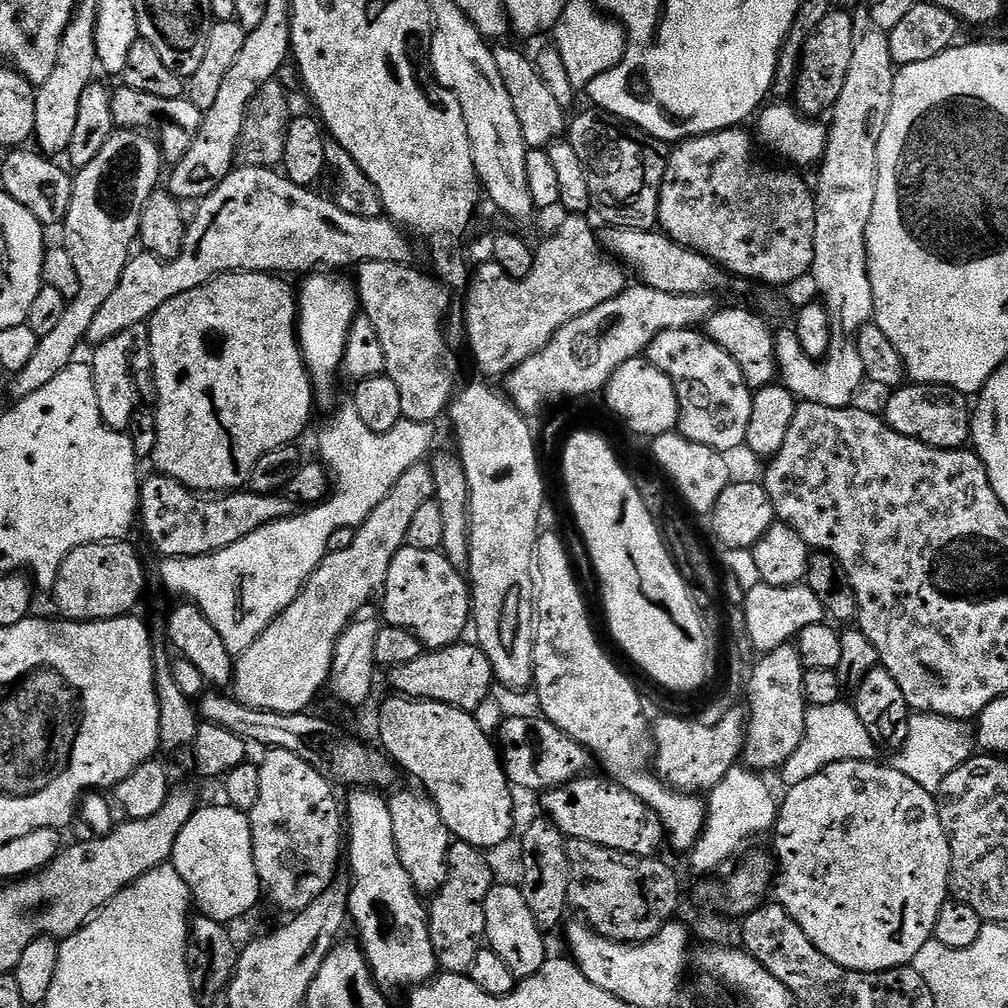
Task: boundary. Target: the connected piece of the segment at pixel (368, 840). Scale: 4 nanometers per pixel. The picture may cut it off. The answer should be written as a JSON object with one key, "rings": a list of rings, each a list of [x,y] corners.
{"rings":[[[356,788],[346,804],[346,864],[352,867],[348,889],[348,915],[356,923],[362,949],[372,977],[381,989],[405,988],[427,984],[437,975],[438,965],[430,942],[426,904],[416,891],[410,874],[398,862],[394,846],[394,826],[387,799],[379,791]]]}

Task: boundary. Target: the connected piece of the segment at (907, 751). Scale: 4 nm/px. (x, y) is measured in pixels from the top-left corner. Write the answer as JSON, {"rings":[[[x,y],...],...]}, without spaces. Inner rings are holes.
{"rings":[[[916,714],[908,721],[908,737],[900,751],[895,753],[894,766],[906,778],[918,782],[922,790],[935,794],[946,782],[946,774],[954,774],[958,766],[974,755],[974,728],[963,720],[948,720],[944,716]]]}

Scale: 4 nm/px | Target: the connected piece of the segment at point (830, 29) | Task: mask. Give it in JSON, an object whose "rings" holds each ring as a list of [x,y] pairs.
{"rings":[[[829,10],[826,18],[804,43],[804,51],[800,54],[800,70],[796,74],[796,87],[794,89],[794,104],[799,111],[809,118],[820,118],[831,113],[838,98],[842,94],[842,86],[846,86],[846,73],[850,71],[850,57],[854,55],[854,26],[853,13],[848,10]]]}

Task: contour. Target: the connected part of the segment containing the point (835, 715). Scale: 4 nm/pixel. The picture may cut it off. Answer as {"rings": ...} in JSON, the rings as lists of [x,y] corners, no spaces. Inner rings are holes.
{"rings":[[[841,702],[834,706],[809,707],[806,714],[806,730],[802,734],[802,742],[798,742],[798,750],[790,754],[790,758],[779,769],[778,777],[785,789],[798,786],[798,782],[806,782],[806,778],[814,778],[818,770],[828,764],[843,760],[872,760],[878,749],[873,744],[870,734],[862,726],[855,707],[851,703]]]}

